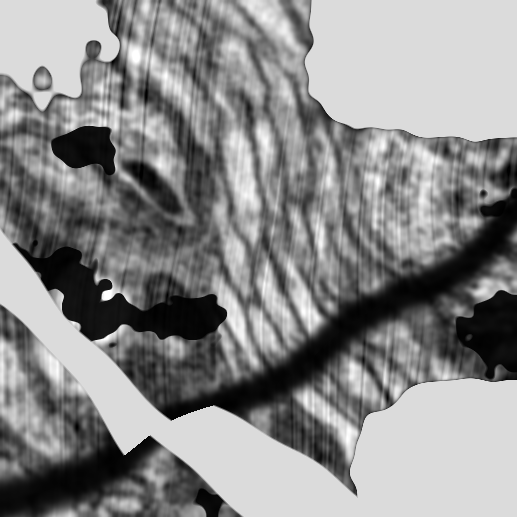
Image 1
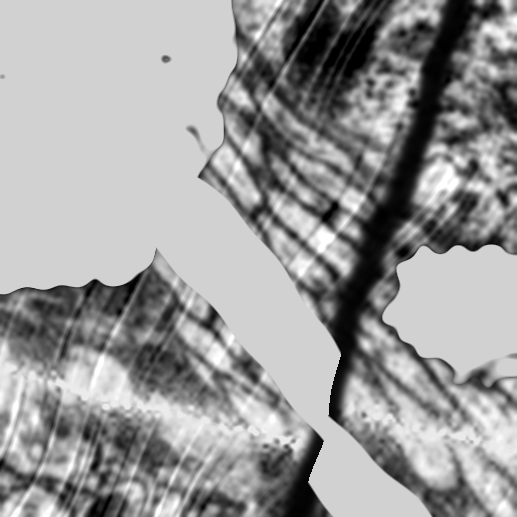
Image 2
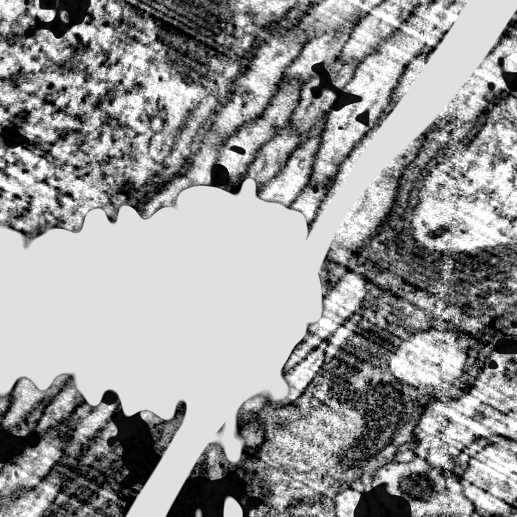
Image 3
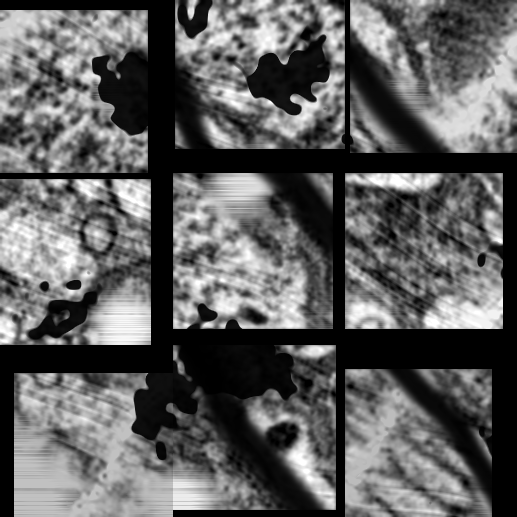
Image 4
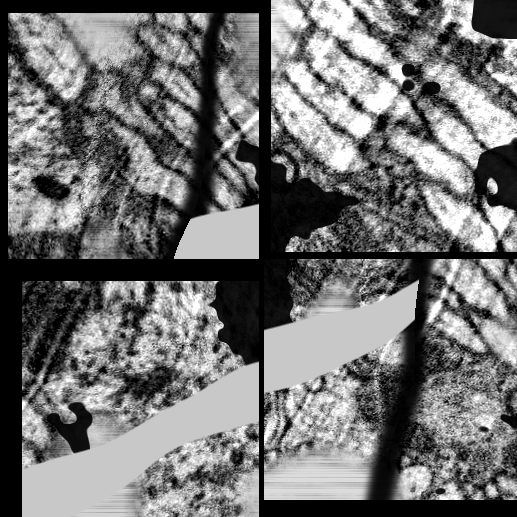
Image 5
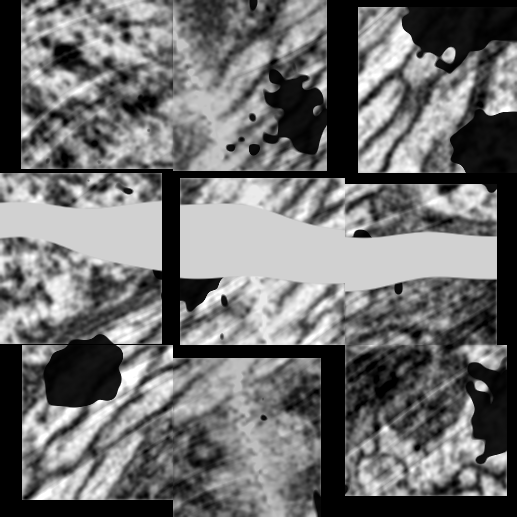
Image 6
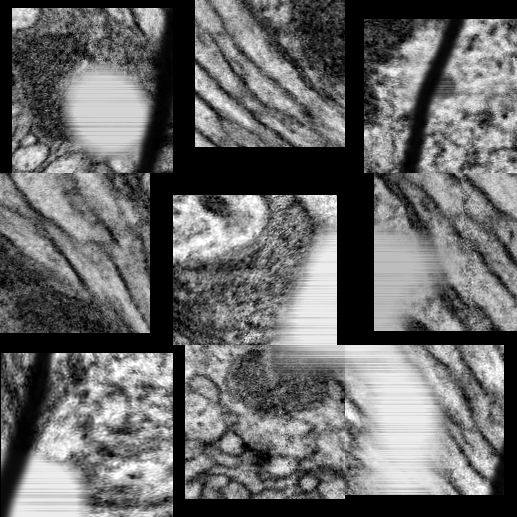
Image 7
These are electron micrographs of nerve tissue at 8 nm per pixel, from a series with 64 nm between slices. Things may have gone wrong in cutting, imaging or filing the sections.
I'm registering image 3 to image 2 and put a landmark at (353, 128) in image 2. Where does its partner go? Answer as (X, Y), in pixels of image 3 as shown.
(188, 107)

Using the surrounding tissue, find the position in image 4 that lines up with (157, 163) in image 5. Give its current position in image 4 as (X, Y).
(367, 127)

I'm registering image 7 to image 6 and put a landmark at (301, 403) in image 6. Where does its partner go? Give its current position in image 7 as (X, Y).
(73, 49)

